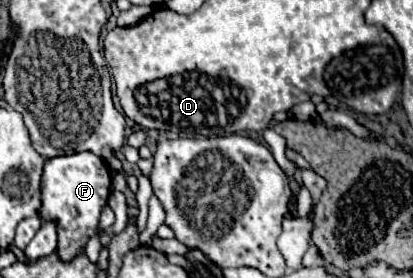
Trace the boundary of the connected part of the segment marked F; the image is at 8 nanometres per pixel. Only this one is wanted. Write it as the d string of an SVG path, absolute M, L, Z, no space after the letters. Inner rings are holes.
M89 151L55 157L45 163L39 219L57 221L59 255L63 261L69 261L77 253L81 253L89 237L95 233L101 209L105 207L107 197L109 197L109 187L111 187L111 175L109 175L107 163ZM69 229L83 229L81 237L69 239Z

